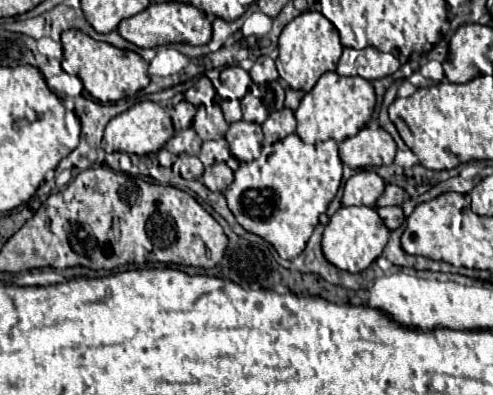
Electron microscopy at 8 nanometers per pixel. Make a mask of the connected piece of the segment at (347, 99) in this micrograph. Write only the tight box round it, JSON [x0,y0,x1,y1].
[295,72,375,142]

